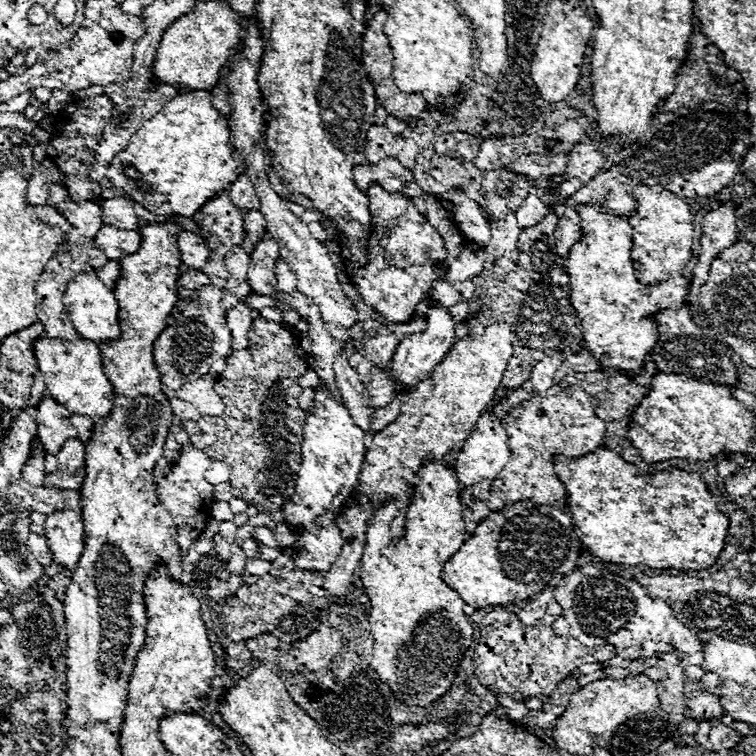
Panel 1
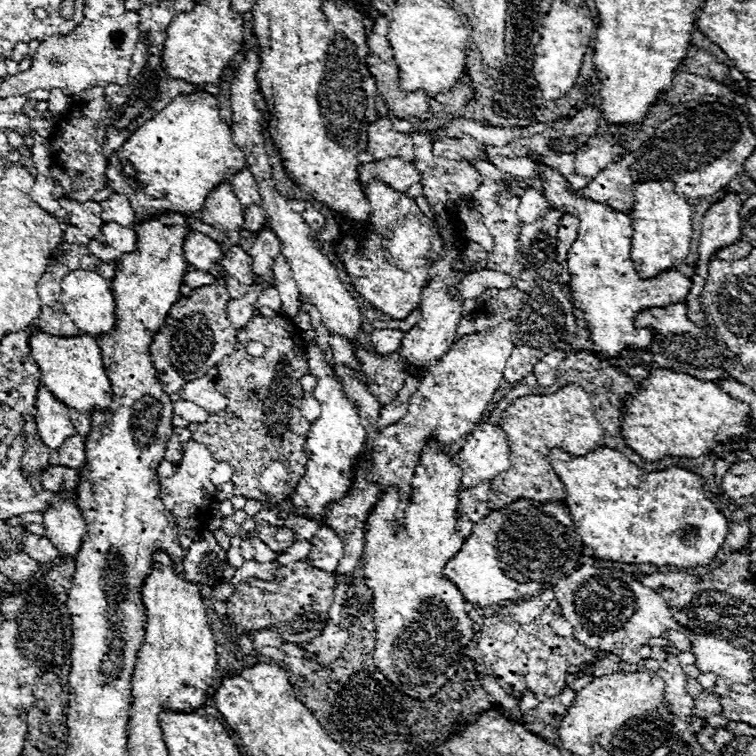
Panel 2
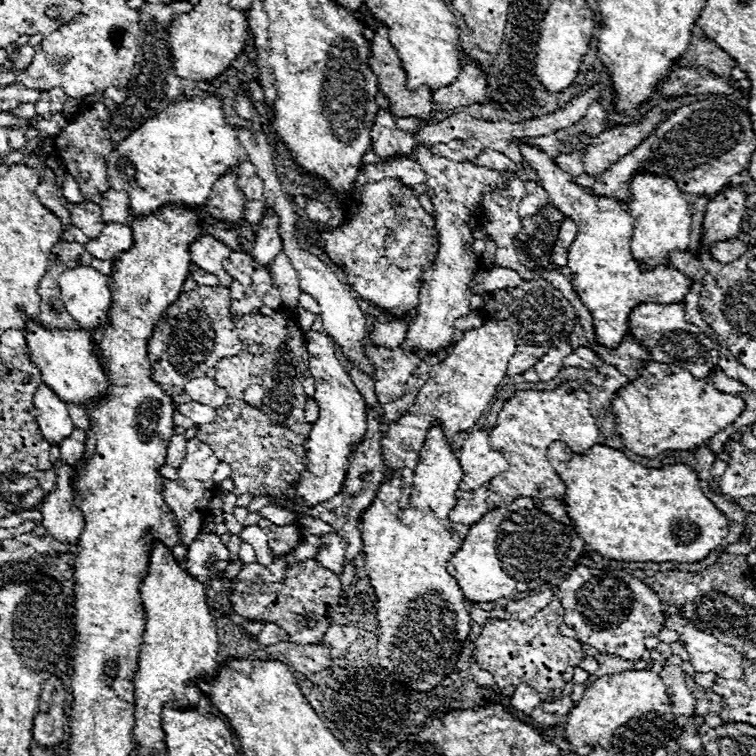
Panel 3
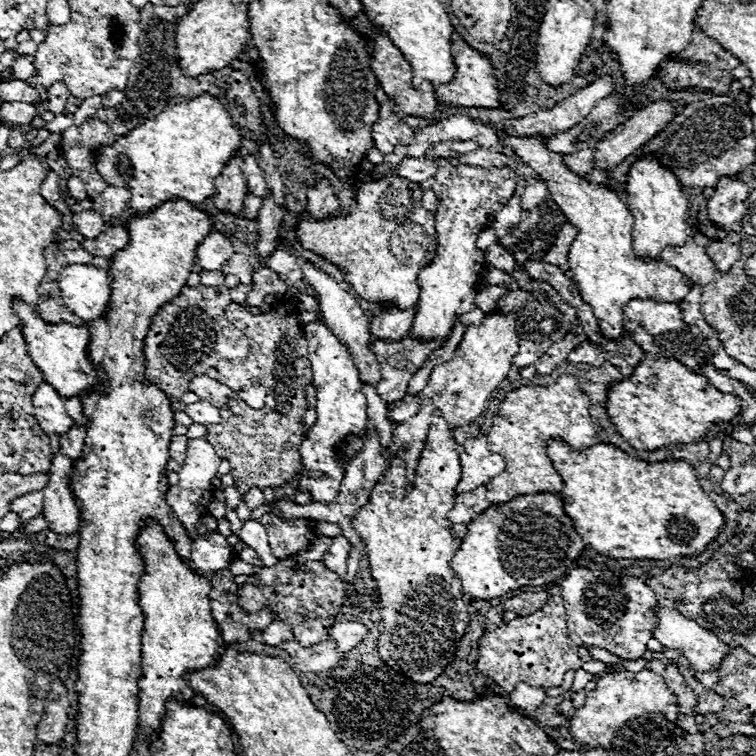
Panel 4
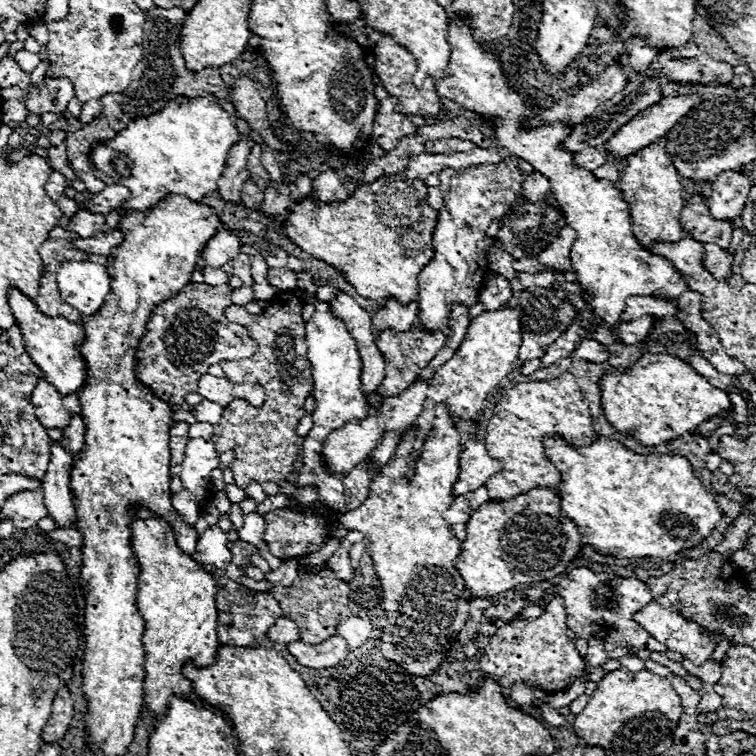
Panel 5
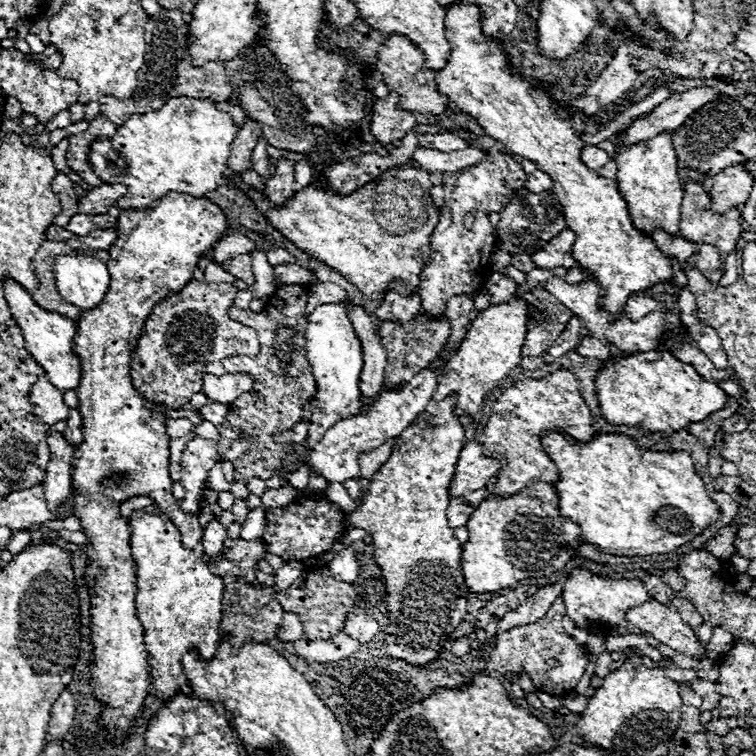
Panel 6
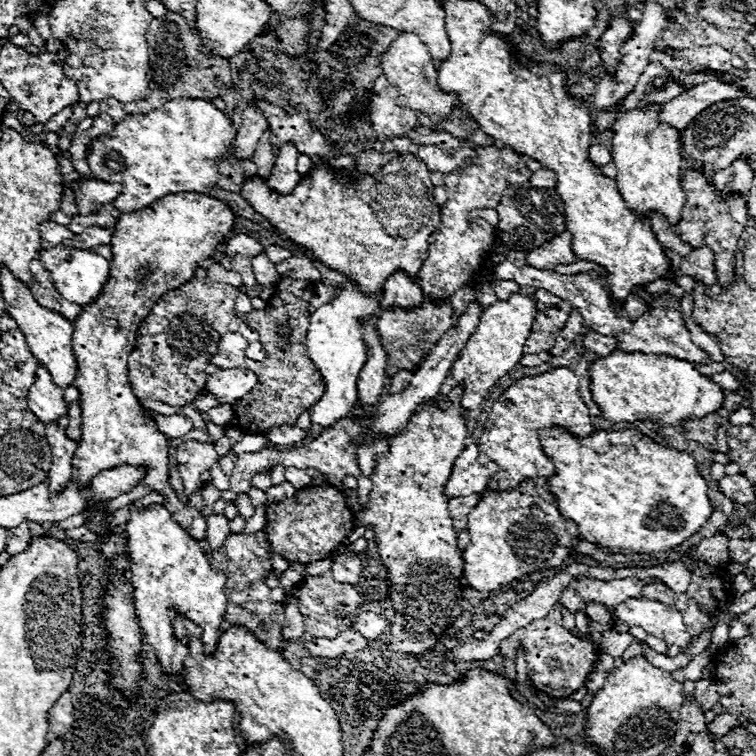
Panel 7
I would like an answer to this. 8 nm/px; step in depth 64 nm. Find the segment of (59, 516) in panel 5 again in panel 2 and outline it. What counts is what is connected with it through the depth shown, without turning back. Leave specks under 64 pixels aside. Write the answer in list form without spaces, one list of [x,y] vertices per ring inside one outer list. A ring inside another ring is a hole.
[[[54,498],[44,512],[42,526],[46,528],[46,536],[56,546],[60,558],[76,558],[82,546],[84,518],[72,502]]]

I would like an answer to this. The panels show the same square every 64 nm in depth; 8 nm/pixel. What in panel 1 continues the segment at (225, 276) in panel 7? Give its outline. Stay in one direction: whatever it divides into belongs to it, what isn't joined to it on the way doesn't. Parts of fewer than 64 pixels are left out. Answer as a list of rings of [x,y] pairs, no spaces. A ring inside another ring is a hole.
[[[184,266],[182,272],[180,272],[180,276],[178,276],[178,286],[190,288],[190,290],[194,290],[196,286],[202,286],[202,284],[206,284],[206,282],[210,282],[208,276],[206,276],[202,270],[198,270],[198,268],[188,268],[188,266]]]

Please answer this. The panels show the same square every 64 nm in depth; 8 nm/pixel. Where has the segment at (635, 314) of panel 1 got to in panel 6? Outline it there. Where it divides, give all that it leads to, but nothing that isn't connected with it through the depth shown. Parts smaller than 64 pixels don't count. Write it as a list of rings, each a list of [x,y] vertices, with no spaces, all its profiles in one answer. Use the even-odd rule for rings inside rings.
[[[454,4],[452,8],[448,8],[446,38],[452,46],[452,52],[450,52],[450,62],[444,66],[444,70],[436,74],[438,92],[448,96],[452,102],[456,102],[460,110],[476,118],[478,124],[486,130],[486,134],[498,140],[500,144],[504,144],[506,148],[510,148],[512,154],[520,154],[522,158],[534,162],[538,170],[550,174],[550,178],[554,180],[554,194],[558,194],[558,200],[562,202],[562,208],[566,214],[566,224],[570,230],[576,232],[576,242],[572,246],[576,264],[580,270],[590,272],[590,278],[600,286],[602,296],[598,300],[598,306],[606,310],[610,316],[614,316],[610,320],[616,320],[622,314],[628,296],[642,292],[642,290],[650,290],[662,282],[672,282],[672,260],[666,258],[654,246],[652,240],[644,238],[632,226],[628,204],[618,192],[616,182],[600,178],[594,170],[586,168],[580,162],[580,152],[584,148],[580,140],[580,132],[584,130],[584,116],[570,114],[568,110],[556,112],[558,104],[552,102],[544,90],[536,88],[530,80],[520,78],[512,74],[510,68],[506,68],[506,56],[504,56],[502,46],[490,38],[484,38],[480,32],[480,12],[476,6]]]

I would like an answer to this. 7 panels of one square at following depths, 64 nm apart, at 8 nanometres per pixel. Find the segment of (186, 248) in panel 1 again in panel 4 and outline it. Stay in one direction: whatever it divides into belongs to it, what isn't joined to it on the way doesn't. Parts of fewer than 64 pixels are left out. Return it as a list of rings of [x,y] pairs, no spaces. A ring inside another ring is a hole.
[[[210,232],[196,248],[196,262],[202,270],[220,270],[226,260],[230,260],[234,248],[222,232]]]

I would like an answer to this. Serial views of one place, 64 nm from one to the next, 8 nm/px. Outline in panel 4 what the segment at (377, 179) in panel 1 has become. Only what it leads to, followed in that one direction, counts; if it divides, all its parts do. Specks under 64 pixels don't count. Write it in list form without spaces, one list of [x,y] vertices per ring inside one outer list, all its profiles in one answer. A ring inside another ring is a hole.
[[[404,158],[400,162],[400,166],[390,172],[394,176],[402,176],[410,182],[424,182],[426,178],[434,176],[434,170],[436,170],[436,164],[434,164],[434,158]]]

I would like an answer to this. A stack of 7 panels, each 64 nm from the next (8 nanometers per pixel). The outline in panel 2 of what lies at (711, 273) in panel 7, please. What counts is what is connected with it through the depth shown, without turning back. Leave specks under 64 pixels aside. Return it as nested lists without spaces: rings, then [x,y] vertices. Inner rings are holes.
[[[738,240],[732,246],[724,246],[722,250],[718,250],[716,258],[720,258],[720,260],[742,260],[742,258],[746,258],[746,254],[750,254],[750,250],[752,250],[752,246],[748,242]]]

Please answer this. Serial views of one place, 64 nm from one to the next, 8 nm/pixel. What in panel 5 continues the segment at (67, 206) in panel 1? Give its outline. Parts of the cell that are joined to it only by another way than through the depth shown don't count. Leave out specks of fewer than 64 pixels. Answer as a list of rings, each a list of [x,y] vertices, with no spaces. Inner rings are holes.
[[[78,210],[70,224],[68,224],[68,230],[80,234],[80,238],[88,238],[88,236],[94,236],[96,232],[106,232],[106,230],[112,230],[116,224],[110,224],[108,222],[108,216],[102,216],[102,214],[92,214],[88,210]]]

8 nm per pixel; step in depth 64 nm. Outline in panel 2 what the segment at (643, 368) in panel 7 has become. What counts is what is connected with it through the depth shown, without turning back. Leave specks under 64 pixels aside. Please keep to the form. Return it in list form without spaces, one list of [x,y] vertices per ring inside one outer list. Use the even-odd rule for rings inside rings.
[[[652,368],[650,376],[642,382],[638,396],[624,408],[622,434],[626,444],[646,462],[656,462],[664,456],[698,458],[722,444],[736,442],[736,448],[744,446],[740,442],[748,440],[748,416],[748,404],[734,400],[714,382],[698,380],[682,372]]]

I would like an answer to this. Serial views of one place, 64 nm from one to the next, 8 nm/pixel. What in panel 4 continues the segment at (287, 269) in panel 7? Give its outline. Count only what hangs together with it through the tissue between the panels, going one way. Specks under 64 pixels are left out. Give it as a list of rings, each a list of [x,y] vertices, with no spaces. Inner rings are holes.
[[[264,266],[252,274],[252,286],[250,286],[248,298],[240,306],[244,308],[260,306],[266,294],[284,294],[284,292],[286,292],[286,284],[278,278],[278,274],[274,274],[270,268]]]

